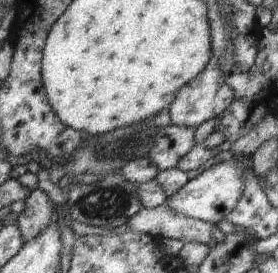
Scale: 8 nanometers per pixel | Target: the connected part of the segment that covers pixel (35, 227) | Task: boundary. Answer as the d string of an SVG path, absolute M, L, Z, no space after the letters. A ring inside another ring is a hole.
M32 190L25 199L25 203L26 209L18 214L16 221L18 221L17 226L24 243L28 243L48 227L50 217L52 217L52 208L55 205L44 190Z

